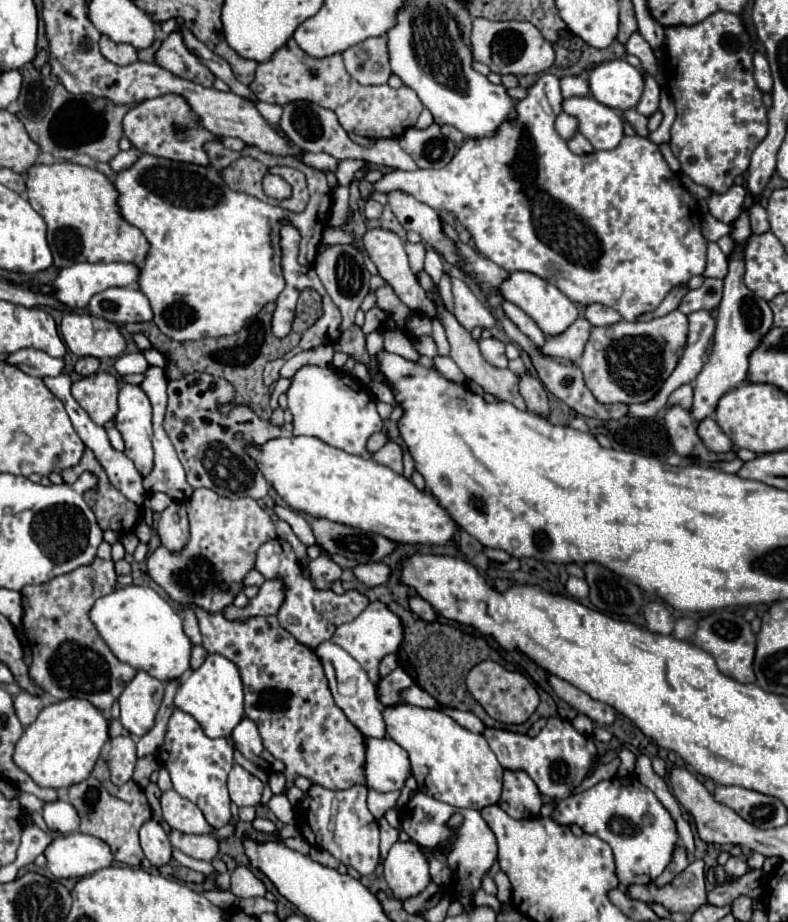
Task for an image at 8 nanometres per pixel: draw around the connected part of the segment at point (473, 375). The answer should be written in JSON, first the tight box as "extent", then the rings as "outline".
{"extent":[417,271,525,411],"outline":[[[419,271],[419,273],[417,273],[417,279],[419,279],[419,285],[425,289],[427,297],[429,297],[429,299],[435,303],[435,307],[437,307],[437,315],[435,315],[435,319],[439,319],[439,321],[443,323],[445,331],[447,331],[447,339],[449,339],[449,343],[451,343],[451,353],[449,353],[449,357],[459,365],[459,369],[467,375],[467,379],[475,381],[477,385],[481,385],[487,393],[495,395],[497,399],[501,399],[501,401],[509,401],[509,403],[513,403],[517,409],[523,411],[523,409],[525,409],[525,401],[523,401],[523,397],[521,397],[519,391],[517,391],[519,377],[517,377],[511,369],[499,369],[499,367],[493,367],[493,365],[489,365],[489,363],[483,359],[483,355],[479,353],[479,343],[477,343],[477,339],[473,339],[471,331],[467,331],[463,325],[459,325],[457,317],[455,317],[451,311],[447,311],[447,309],[443,307],[441,295],[437,293],[437,285],[435,285],[433,279],[429,277],[429,273]]]}

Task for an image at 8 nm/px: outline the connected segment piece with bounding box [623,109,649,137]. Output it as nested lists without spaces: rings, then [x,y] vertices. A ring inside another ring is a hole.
[[[635,109],[625,111],[625,113],[623,113],[623,119],[627,119],[627,121],[633,125],[633,129],[635,129],[637,135],[641,135],[641,137],[647,137],[647,135],[649,135],[649,129],[647,129],[647,117],[643,117],[641,113],[637,113]]]

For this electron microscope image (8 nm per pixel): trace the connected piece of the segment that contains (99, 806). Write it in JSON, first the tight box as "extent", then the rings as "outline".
{"extent":[67,759,151,869],"outline":[[[103,759],[97,761],[97,765],[93,767],[91,777],[87,777],[85,781],[69,787],[67,799],[77,809],[79,817],[81,817],[81,827],[79,827],[81,833],[87,833],[87,835],[93,835],[93,837],[105,841],[111,847],[111,853],[113,853],[115,861],[119,861],[119,863],[125,863],[129,867],[143,867],[143,869],[151,867],[147,863],[141,847],[139,847],[139,837],[137,837],[139,827],[151,817],[145,795],[141,793],[141,789],[135,787],[135,789],[131,789],[129,795],[139,795],[139,801],[137,799],[123,801],[123,799],[111,795],[105,787],[109,787],[111,791],[115,789],[111,779],[109,779],[109,767],[107,767],[107,763]]]}

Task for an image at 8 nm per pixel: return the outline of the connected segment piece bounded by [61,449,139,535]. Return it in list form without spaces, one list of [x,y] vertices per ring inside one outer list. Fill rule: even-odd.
[[[85,449],[81,461],[75,465],[75,467],[69,467],[61,473],[63,481],[65,483],[73,483],[79,479],[81,473],[93,473],[97,477],[97,487],[91,489],[87,495],[87,503],[89,507],[93,509],[95,517],[97,517],[97,523],[99,527],[105,531],[105,529],[113,529],[117,531],[119,535],[125,535],[125,533],[131,533],[131,529],[137,525],[139,521],[139,507],[135,503],[131,503],[121,491],[117,491],[103,467],[99,465],[99,461],[95,459],[93,451]],[[133,507],[135,507],[135,517],[133,517]]]

